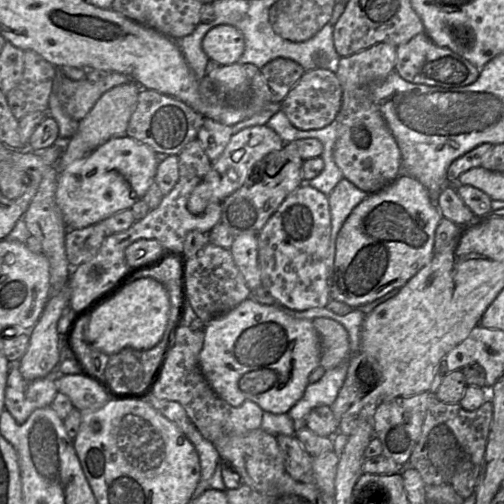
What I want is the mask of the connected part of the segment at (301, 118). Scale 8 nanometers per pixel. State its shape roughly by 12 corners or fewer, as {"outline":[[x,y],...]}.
{"outline":[[306,71],[282,101],[300,130],[331,124],[342,106],[335,72]]}

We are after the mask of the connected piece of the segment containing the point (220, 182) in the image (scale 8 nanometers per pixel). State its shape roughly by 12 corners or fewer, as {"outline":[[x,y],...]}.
{"outline":[[267,125],[234,134],[195,187],[188,210],[202,214],[284,148]]}

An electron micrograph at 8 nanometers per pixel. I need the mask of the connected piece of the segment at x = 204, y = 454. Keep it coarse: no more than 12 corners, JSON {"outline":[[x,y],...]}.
{"outline":[[192,424],[186,437],[200,460],[201,477],[192,500],[210,487],[222,461],[214,444]]}

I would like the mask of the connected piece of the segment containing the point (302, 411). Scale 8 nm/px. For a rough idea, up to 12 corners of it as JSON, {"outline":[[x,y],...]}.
{"outline":[[350,358],[307,386],[288,412],[295,431],[314,408],[333,405]]}

